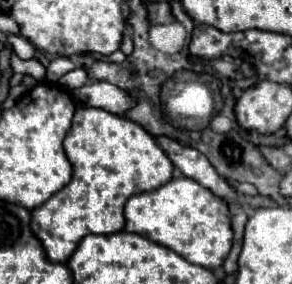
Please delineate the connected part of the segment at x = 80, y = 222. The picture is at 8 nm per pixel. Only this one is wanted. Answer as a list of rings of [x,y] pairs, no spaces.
[[[77,107],[73,115],[73,127],[63,141],[65,153],[73,165],[73,179],[67,187],[55,193],[49,201],[45,201],[39,209],[31,211],[31,229],[43,243],[43,249],[53,263],[67,263],[69,257],[75,253],[77,245],[85,235],[106,235],[117,233],[125,227],[123,207],[127,199],[135,193],[157,189],[165,185],[173,177],[173,163],[169,157],[159,149],[155,139],[135,121],[125,115],[113,115],[105,109],[97,107]]]

